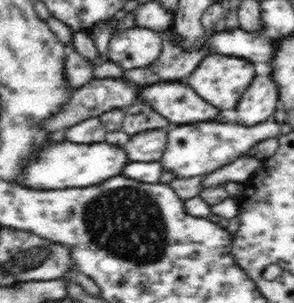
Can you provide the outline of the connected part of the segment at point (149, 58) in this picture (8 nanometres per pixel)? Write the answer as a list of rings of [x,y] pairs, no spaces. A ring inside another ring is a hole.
[[[134,26],[114,35],[108,59],[124,70],[147,67],[161,55],[163,41],[160,32]]]

